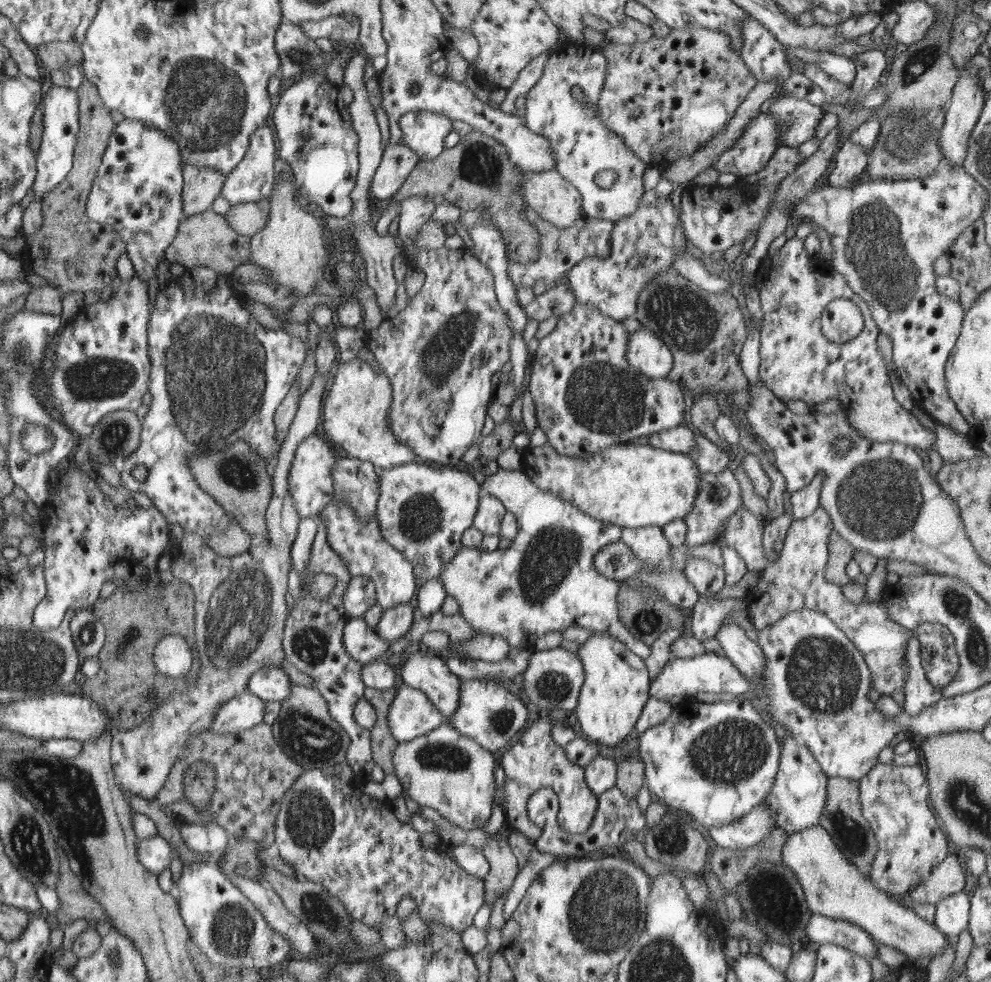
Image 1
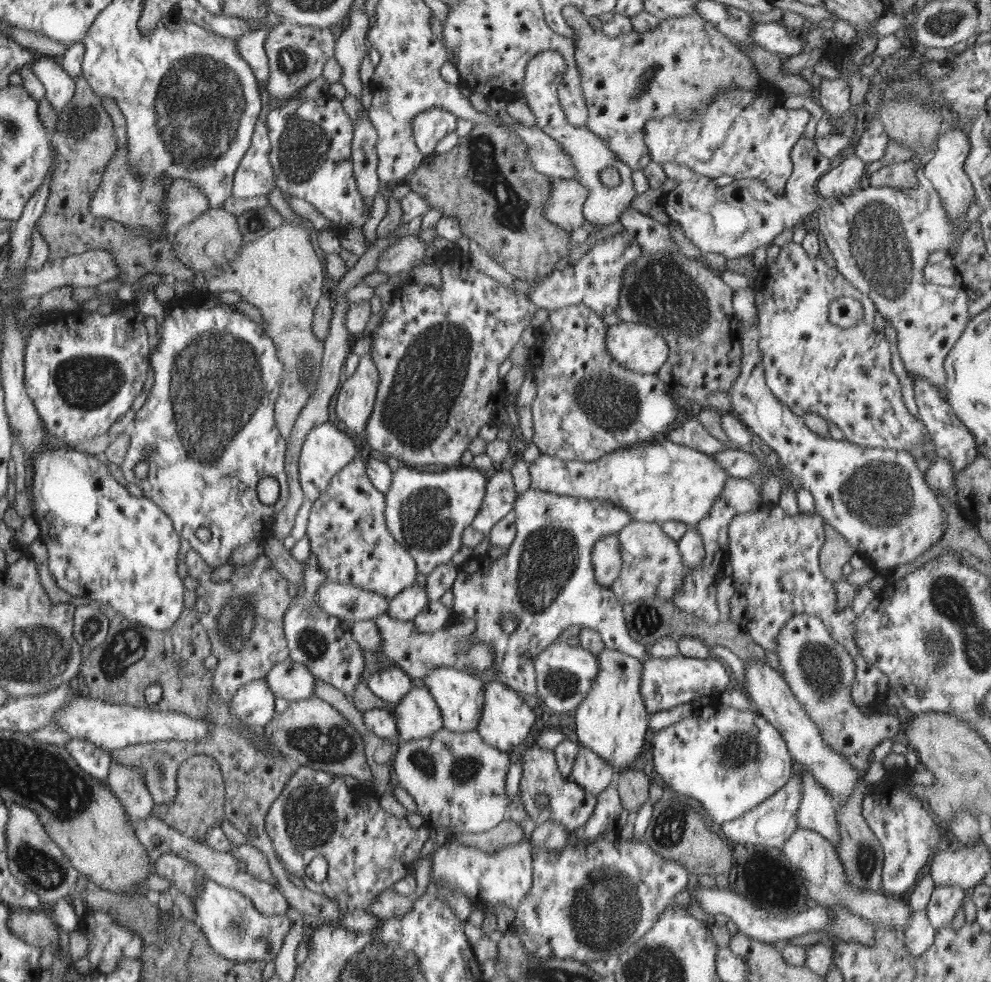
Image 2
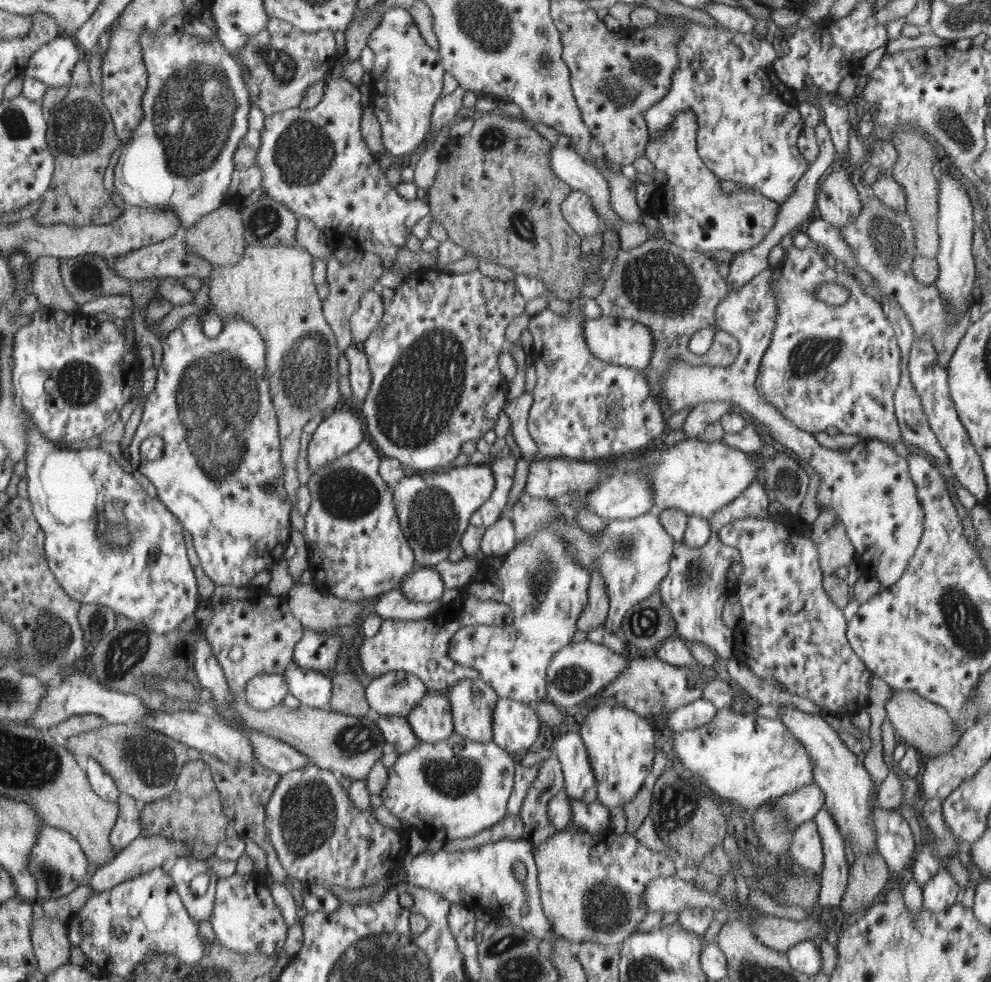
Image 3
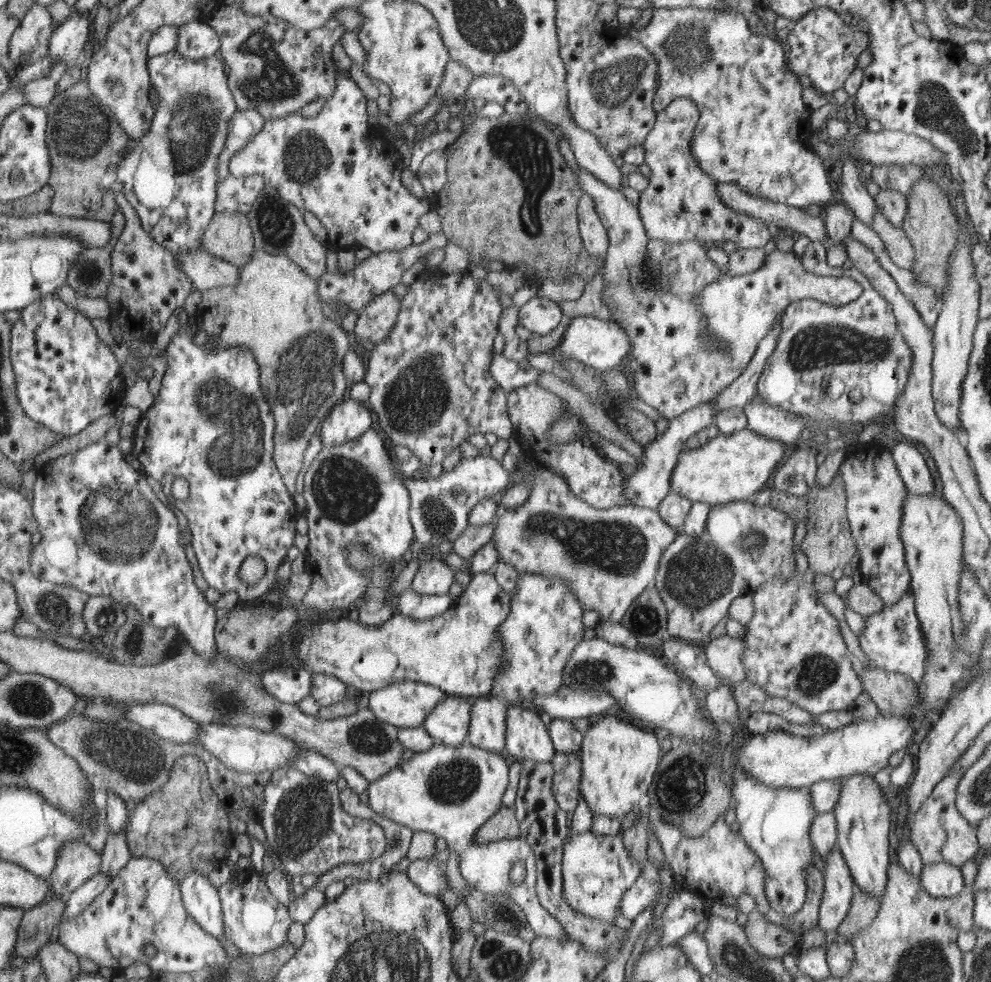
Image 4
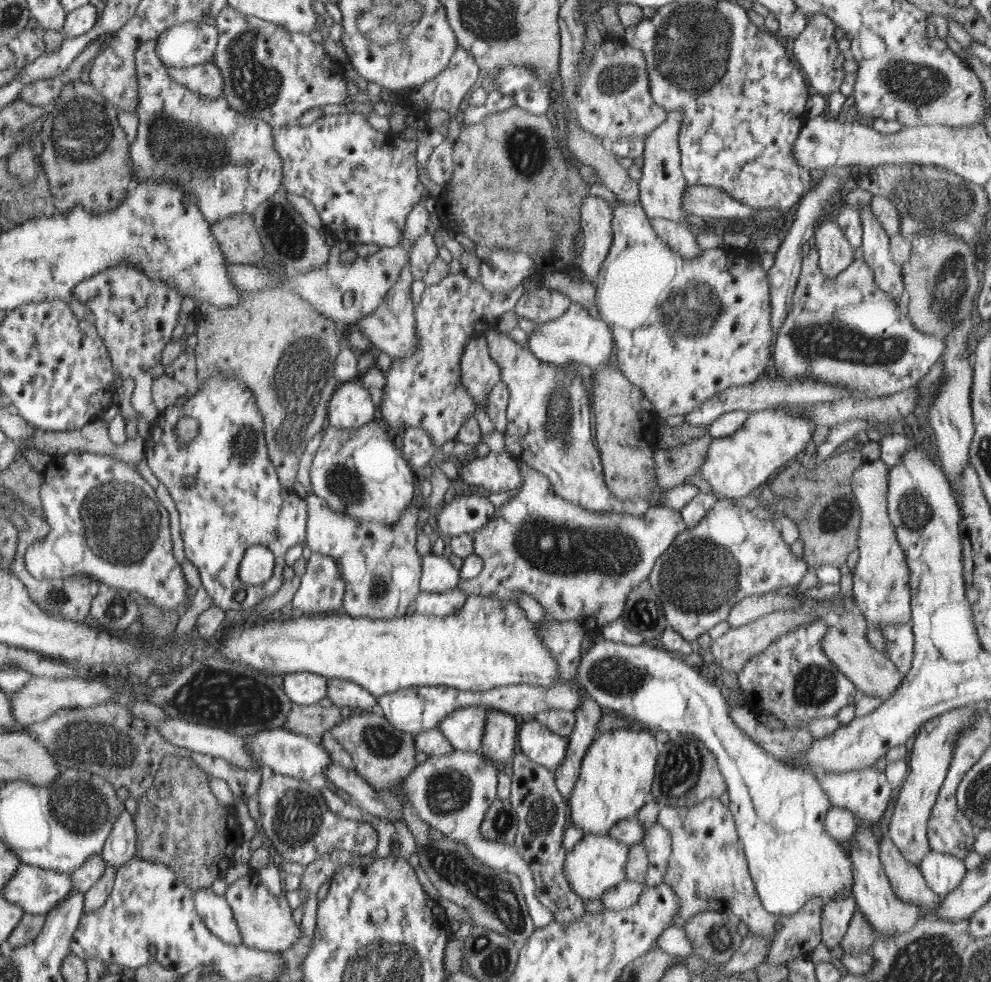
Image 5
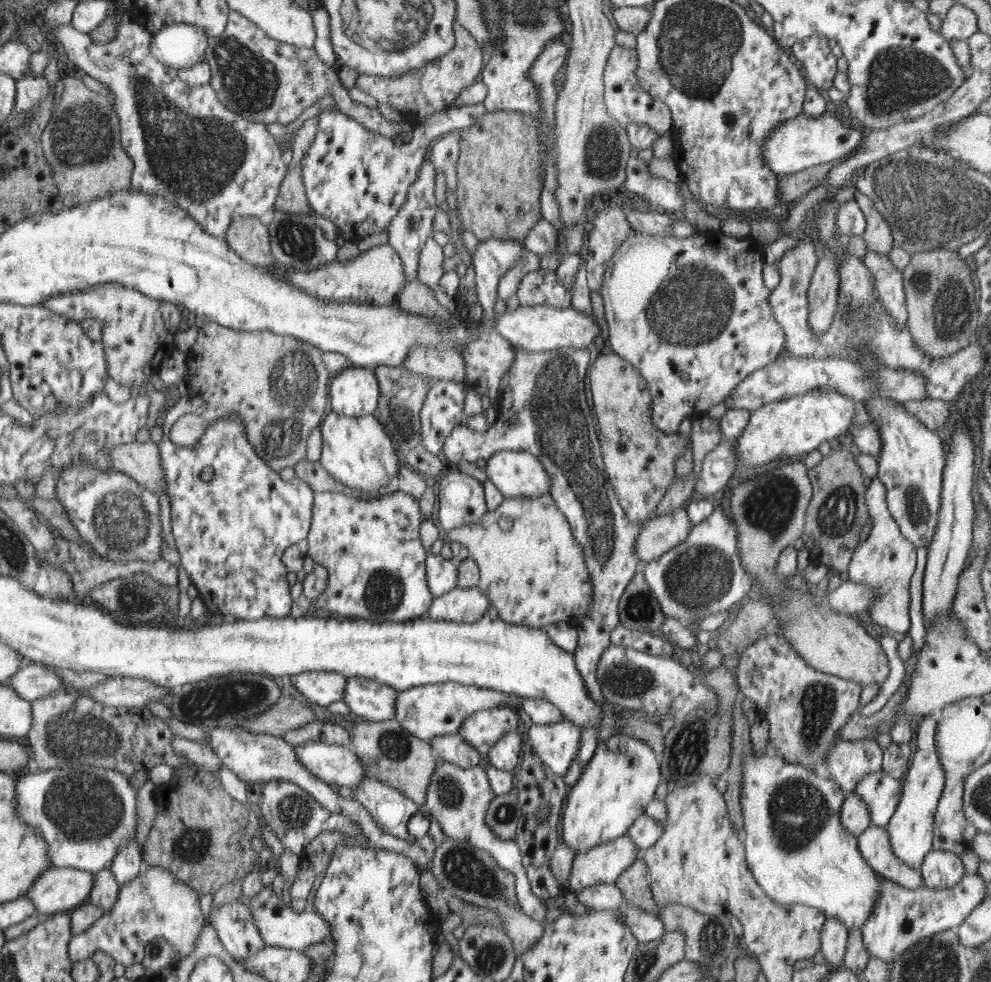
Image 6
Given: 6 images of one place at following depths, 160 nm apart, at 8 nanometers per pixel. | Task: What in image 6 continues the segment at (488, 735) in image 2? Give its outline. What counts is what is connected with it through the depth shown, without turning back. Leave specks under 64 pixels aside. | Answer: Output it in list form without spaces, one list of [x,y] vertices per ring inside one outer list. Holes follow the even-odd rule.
[[[563,719],[550,725],[533,724],[528,730],[528,744],[540,760],[556,774],[564,776],[578,752],[581,729]]]

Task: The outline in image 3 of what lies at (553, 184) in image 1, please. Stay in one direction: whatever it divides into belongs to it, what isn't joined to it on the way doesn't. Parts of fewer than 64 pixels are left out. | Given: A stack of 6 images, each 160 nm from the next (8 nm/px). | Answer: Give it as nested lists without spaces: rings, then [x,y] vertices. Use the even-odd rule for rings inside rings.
[[[572,190],[572,194],[562,202],[560,213],[581,237],[602,234],[604,225],[600,224],[590,198],[582,191]]]

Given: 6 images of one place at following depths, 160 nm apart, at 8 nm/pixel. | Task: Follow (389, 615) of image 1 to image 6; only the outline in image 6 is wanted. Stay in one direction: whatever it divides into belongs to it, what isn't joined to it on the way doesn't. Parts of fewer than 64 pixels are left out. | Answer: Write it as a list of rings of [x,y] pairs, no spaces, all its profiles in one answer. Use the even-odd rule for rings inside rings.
[[[430,554],[428,574],[430,591],[433,592],[434,597],[447,594],[457,587],[458,567],[453,560]]]

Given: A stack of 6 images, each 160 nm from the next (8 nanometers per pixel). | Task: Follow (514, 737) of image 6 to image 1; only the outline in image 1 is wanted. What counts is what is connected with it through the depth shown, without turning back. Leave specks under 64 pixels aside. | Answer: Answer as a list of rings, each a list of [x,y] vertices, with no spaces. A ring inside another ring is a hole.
[[[428,650],[410,654],[402,664],[400,676],[404,685],[424,691],[445,718],[455,713],[462,682],[449,671],[440,655]]]

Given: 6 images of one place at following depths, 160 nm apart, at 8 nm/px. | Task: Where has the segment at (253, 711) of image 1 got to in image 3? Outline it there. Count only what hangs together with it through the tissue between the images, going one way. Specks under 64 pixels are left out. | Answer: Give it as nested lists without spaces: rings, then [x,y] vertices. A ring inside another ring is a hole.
[[[264,674],[251,679],[243,692],[252,708],[270,710],[282,704],[290,692],[290,684],[284,674]]]

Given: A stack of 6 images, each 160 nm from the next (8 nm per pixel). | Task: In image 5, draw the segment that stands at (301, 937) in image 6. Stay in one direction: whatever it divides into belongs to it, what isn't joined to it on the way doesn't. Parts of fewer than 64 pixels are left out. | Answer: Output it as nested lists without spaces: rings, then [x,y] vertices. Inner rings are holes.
[[[244,862],[231,866],[228,874],[224,873],[224,877],[228,884],[225,897],[237,919],[243,942],[248,948],[279,953],[300,941],[298,940],[300,928],[292,920],[292,910],[288,908],[286,894],[278,895],[278,898],[272,896],[259,874],[252,873],[251,868]]]

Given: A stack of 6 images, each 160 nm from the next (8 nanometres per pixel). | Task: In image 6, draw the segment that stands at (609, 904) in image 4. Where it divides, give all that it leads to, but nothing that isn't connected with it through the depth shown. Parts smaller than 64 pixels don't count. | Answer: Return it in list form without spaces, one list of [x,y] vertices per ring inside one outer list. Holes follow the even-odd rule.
[[[627,834],[578,853],[572,863],[568,891],[576,894],[589,886],[612,884],[639,857],[640,849]]]

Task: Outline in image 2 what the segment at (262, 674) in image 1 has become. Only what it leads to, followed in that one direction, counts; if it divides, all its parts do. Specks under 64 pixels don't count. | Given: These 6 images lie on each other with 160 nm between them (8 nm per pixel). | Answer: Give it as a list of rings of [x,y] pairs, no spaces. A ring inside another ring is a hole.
[[[291,658],[275,664],[265,677],[274,695],[287,701],[305,701],[316,696],[316,676],[307,666],[294,662]]]

